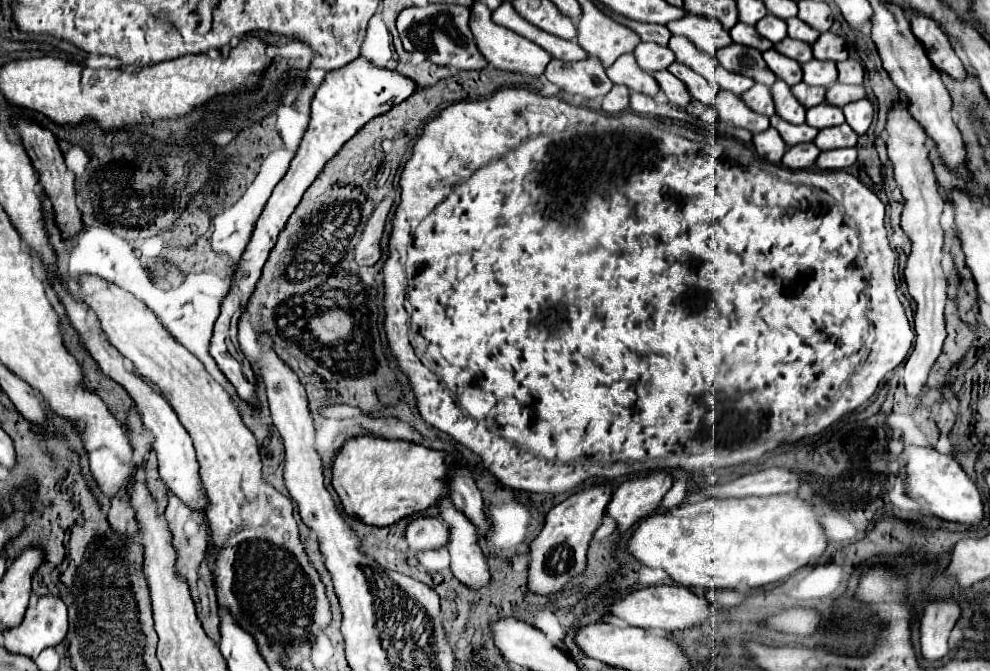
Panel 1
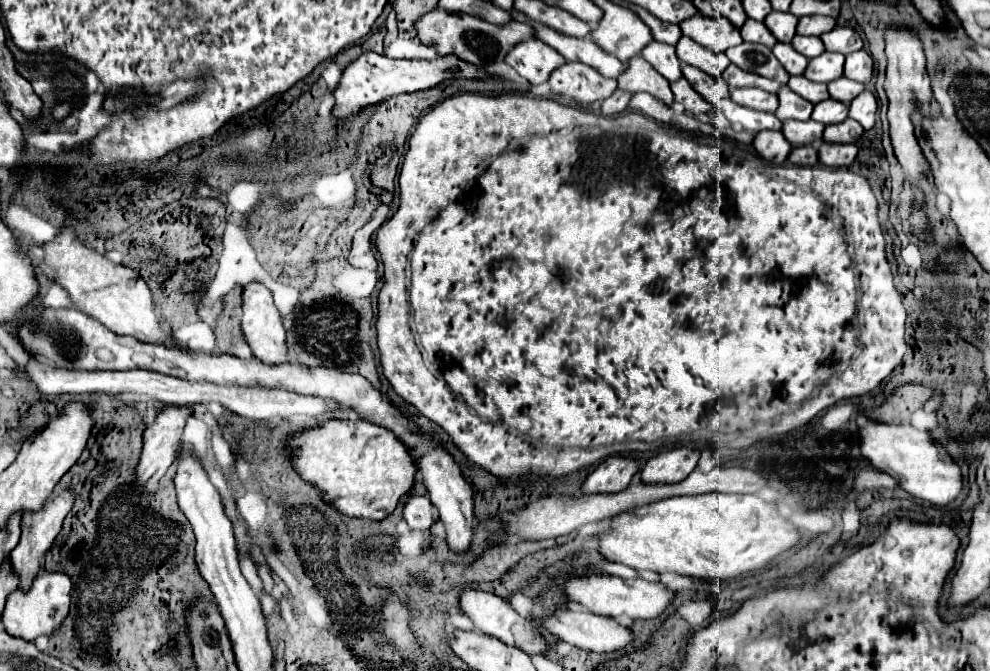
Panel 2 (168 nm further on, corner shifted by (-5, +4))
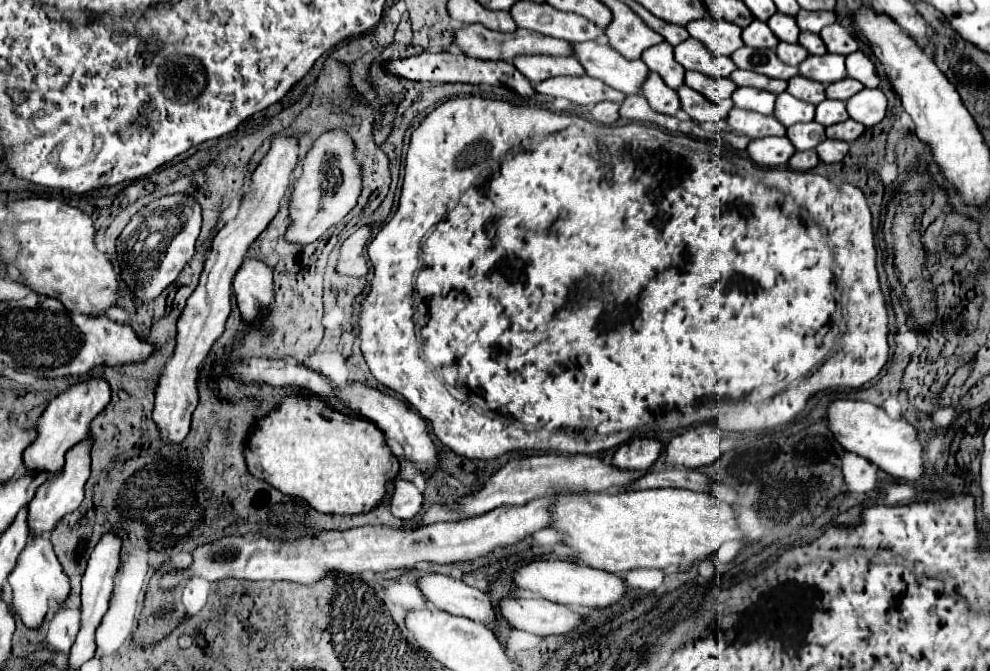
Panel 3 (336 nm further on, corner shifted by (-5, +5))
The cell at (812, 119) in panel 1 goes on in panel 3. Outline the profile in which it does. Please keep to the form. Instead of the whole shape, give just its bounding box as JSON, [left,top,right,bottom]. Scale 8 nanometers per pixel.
[814,99,848,127]

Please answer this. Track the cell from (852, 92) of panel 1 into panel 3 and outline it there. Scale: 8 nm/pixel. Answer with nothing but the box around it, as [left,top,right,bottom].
[826,77,862,101]

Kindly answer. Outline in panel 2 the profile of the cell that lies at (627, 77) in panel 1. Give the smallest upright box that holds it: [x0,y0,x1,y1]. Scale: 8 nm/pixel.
[618,56,674,106]

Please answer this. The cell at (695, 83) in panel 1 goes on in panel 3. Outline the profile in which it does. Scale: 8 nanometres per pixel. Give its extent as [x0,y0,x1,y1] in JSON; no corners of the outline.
[684,71,736,101]

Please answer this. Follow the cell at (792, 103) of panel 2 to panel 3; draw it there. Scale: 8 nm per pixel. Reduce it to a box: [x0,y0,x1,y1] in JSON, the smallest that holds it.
[774,93,814,127]

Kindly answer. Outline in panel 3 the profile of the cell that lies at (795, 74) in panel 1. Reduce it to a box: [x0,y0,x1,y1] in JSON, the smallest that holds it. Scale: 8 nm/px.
[776,43,808,65]

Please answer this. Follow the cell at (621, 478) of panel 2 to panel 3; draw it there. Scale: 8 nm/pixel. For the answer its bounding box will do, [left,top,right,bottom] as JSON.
[612,439,662,473]

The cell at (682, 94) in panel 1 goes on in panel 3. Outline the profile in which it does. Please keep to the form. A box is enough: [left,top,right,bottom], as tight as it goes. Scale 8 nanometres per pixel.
[678,85,722,123]

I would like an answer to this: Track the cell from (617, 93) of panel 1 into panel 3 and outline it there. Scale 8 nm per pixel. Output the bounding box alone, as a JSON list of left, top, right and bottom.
[592,101,620,125]

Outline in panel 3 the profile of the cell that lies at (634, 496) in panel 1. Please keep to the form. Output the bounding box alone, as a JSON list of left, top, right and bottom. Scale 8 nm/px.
[662,425,720,469]

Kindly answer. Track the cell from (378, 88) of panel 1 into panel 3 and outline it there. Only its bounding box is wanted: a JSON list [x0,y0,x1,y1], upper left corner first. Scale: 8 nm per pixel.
[384,53,534,97]

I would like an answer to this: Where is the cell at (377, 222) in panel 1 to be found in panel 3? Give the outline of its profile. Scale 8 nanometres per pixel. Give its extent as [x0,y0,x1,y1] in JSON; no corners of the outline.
[336,225,376,277]

